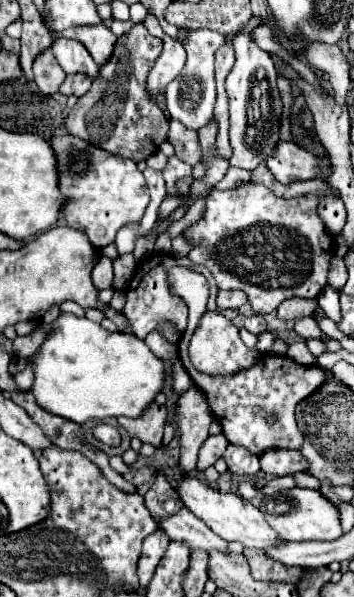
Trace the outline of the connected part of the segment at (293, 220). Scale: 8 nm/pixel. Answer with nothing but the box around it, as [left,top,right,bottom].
[184,183,334,315]

